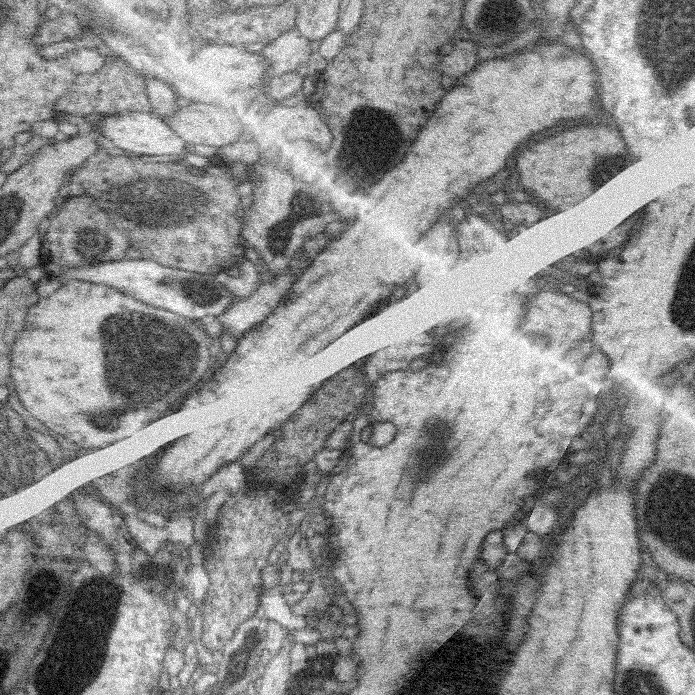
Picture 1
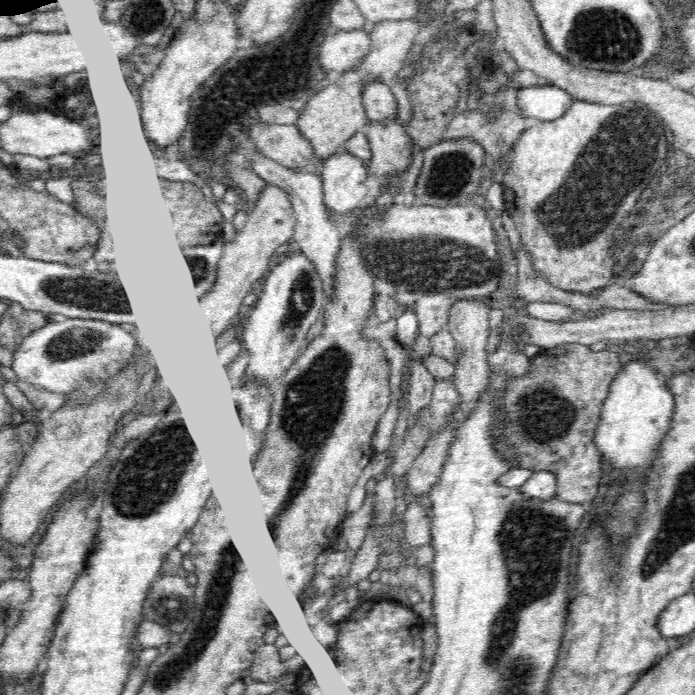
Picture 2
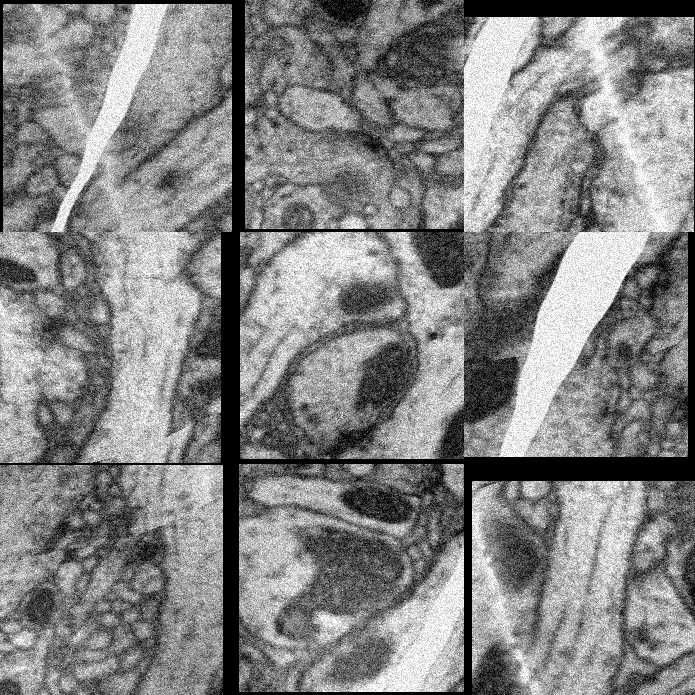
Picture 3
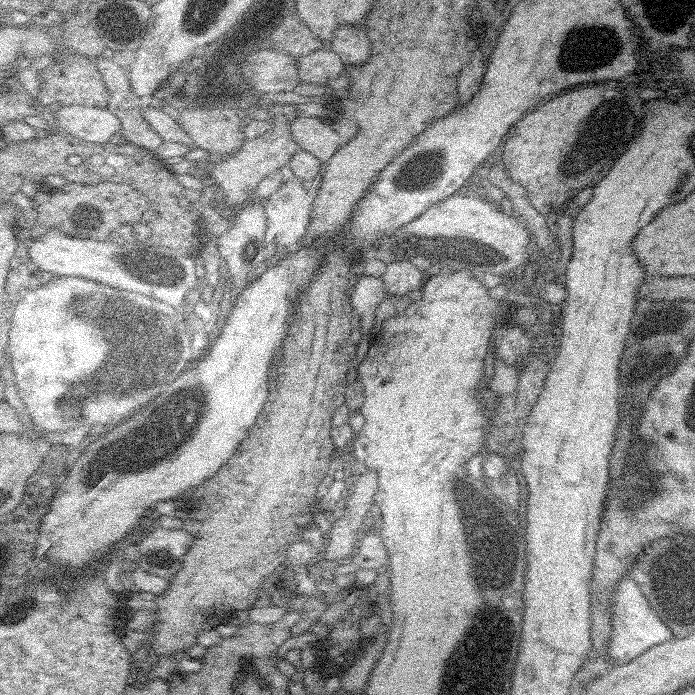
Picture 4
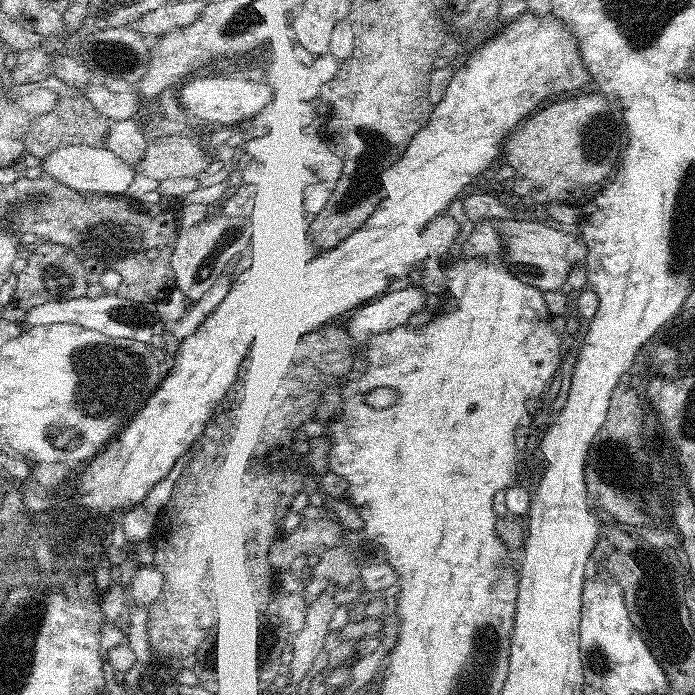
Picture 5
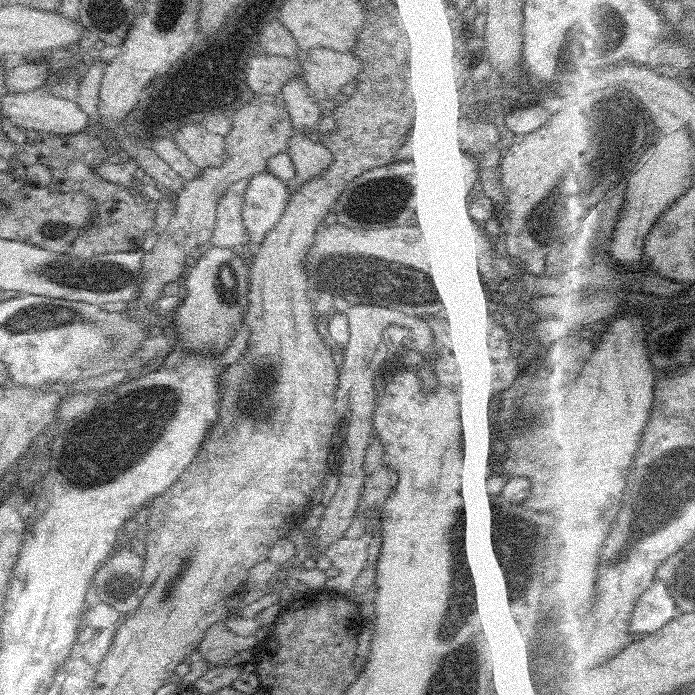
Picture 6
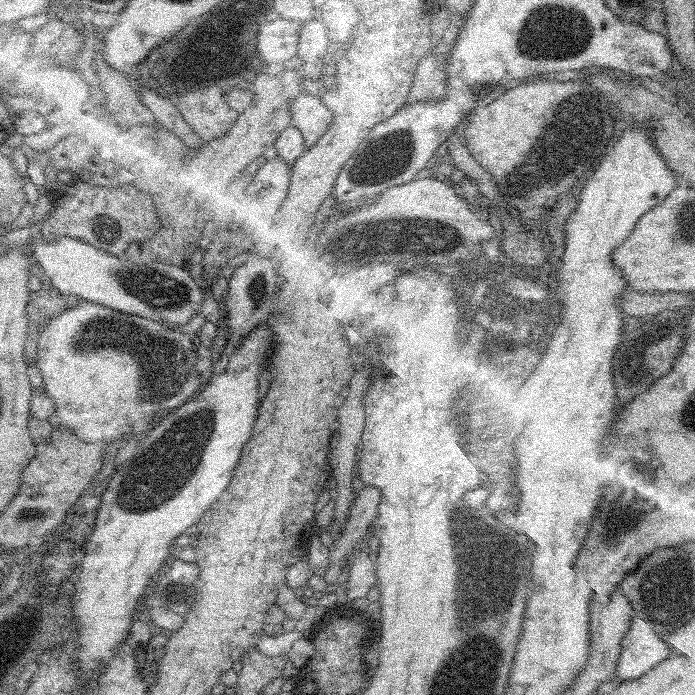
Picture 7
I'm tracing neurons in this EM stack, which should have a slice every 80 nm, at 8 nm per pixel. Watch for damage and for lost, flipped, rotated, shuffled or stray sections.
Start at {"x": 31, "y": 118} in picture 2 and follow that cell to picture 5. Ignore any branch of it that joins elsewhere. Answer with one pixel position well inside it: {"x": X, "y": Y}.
{"x": 97, "y": 170}

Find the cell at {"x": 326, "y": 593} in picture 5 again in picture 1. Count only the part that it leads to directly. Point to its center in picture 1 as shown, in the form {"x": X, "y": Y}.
{"x": 275, "y": 681}

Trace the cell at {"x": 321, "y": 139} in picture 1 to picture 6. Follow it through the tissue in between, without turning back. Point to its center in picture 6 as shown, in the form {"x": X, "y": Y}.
{"x": 311, "y": 158}

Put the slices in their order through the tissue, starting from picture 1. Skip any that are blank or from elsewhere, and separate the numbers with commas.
1, 5, 3, 4, 7, 6, 2

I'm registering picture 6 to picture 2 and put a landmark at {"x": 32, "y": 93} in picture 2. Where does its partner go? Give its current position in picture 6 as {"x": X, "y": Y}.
{"x": 23, "y": 66}

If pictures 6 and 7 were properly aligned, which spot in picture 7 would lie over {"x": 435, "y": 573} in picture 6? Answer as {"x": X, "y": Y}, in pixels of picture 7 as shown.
{"x": 438, "y": 577}

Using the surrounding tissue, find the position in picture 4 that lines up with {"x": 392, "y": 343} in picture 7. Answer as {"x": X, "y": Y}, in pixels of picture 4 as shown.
{"x": 411, "y": 339}

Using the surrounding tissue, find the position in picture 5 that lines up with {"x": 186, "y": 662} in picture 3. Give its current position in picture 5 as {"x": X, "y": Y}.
{"x": 418, "y": 652}

